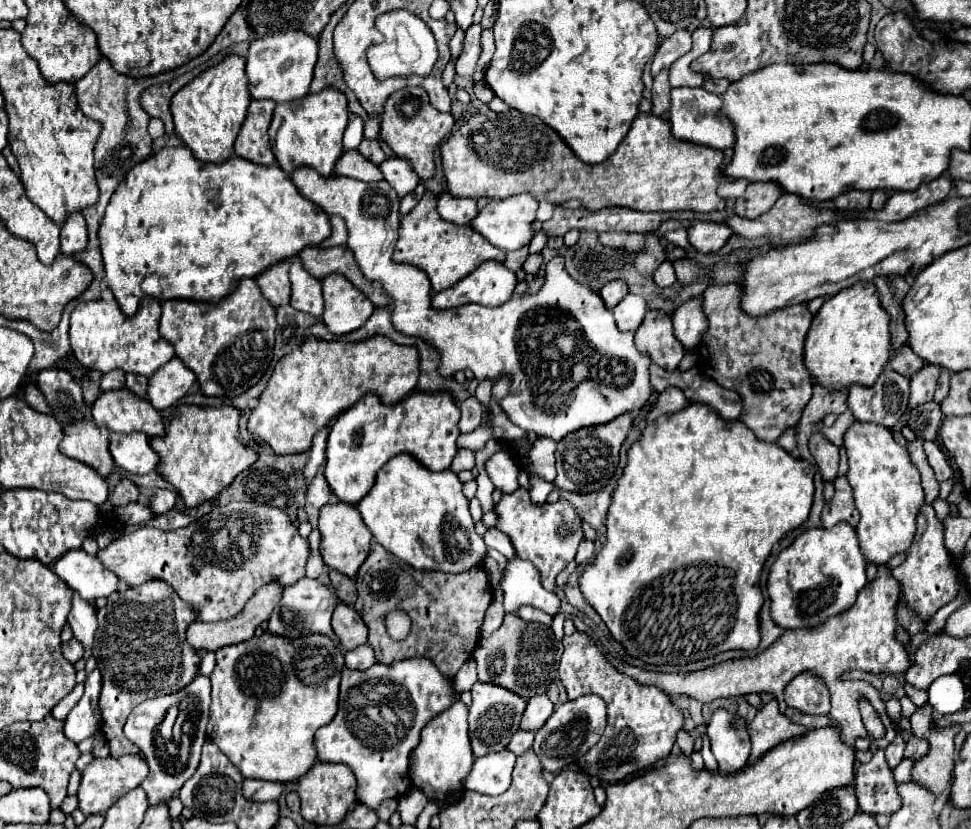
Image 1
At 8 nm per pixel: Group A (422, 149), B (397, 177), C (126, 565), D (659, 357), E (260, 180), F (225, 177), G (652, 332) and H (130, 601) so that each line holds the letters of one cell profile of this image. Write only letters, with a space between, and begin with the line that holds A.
A
B
C
D G
E F
H

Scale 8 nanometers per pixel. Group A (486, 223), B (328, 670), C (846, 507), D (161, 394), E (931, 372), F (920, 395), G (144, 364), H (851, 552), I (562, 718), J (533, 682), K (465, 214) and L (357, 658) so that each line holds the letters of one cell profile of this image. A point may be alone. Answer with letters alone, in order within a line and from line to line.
A
B
C
D
E F
G
H
I
J
K
L

